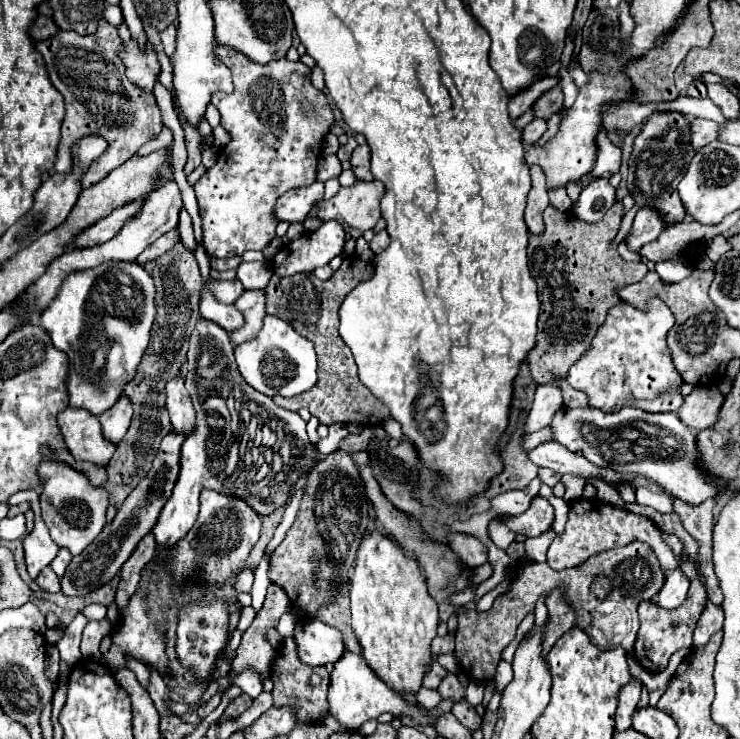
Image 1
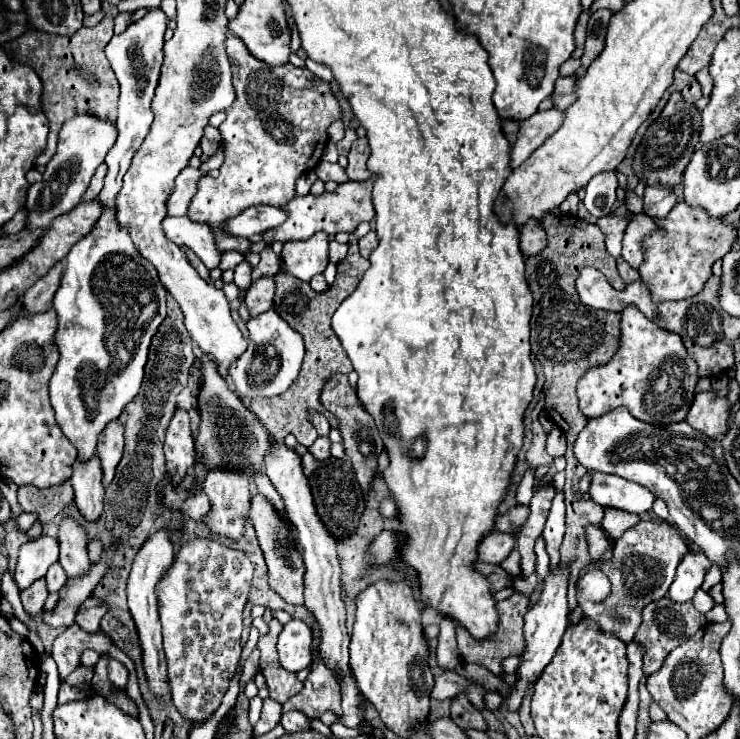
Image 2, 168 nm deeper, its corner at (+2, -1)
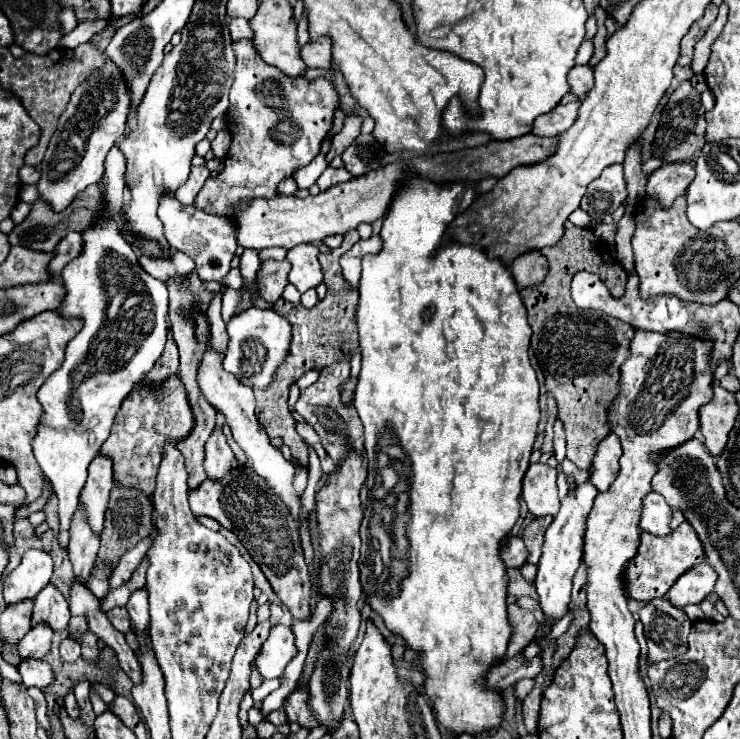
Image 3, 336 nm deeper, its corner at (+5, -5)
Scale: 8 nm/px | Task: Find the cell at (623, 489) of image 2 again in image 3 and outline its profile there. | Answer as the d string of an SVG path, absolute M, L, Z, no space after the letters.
M650 492L644 498L640 528L654 536L668 536L668 532L672 532L670 520L672 520L672 508L664 500L664 496L658 492Z

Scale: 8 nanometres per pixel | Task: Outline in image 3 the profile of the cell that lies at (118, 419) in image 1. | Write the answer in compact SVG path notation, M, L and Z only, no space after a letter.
M98 454L88 468L88 480L80 492L80 506L84 508L86 522L96 534L102 532L104 512L112 486L112 460Z

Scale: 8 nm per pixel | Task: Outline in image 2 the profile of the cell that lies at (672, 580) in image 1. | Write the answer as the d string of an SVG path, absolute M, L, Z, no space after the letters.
M687 554L679 568L677 568L677 574L675 574L675 580L669 588L669 598L673 602L687 602L695 596L697 588L701 588L703 584L703 576L705 576L705 570L711 566L711 562L699 554L699 556L693 556L693 554Z

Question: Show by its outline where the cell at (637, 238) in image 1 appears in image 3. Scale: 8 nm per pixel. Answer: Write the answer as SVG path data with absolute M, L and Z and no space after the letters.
M694 162L662 164L648 180L648 196L656 196L664 208L668 208L676 196L686 194L690 182L694 180Z

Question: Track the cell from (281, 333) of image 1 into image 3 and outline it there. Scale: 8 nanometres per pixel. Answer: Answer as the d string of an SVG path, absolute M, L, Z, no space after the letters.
M250 308L248 312L234 316L228 322L226 330L230 334L230 344L228 344L226 358L222 362L224 370L234 374L246 386L268 388L270 382L272 382L274 370L284 362L284 358L288 354L288 346L290 346L290 340L292 340L288 320L284 320L274 310Z

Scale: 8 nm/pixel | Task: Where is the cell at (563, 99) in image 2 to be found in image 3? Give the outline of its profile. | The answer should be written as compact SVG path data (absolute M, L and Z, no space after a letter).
M576 64L572 70L570 70L570 74L568 74L570 78L570 86L572 86L572 94L576 94L580 100L584 98L584 94L592 88L592 84L594 84L594 68L592 66L588 66L588 64Z

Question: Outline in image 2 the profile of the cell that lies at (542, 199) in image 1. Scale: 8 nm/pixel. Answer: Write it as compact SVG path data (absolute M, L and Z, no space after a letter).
M527 220L527 224L521 226L521 252L525 256L537 254L545 248L545 244L547 244L547 238L541 222Z

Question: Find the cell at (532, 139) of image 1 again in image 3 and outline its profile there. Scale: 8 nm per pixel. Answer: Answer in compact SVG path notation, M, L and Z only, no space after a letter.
M580 100L560 104L552 112L546 112L546 114L538 116L534 120L532 134L536 134L536 136L556 136L556 134L566 132L576 122L578 108L580 108Z

